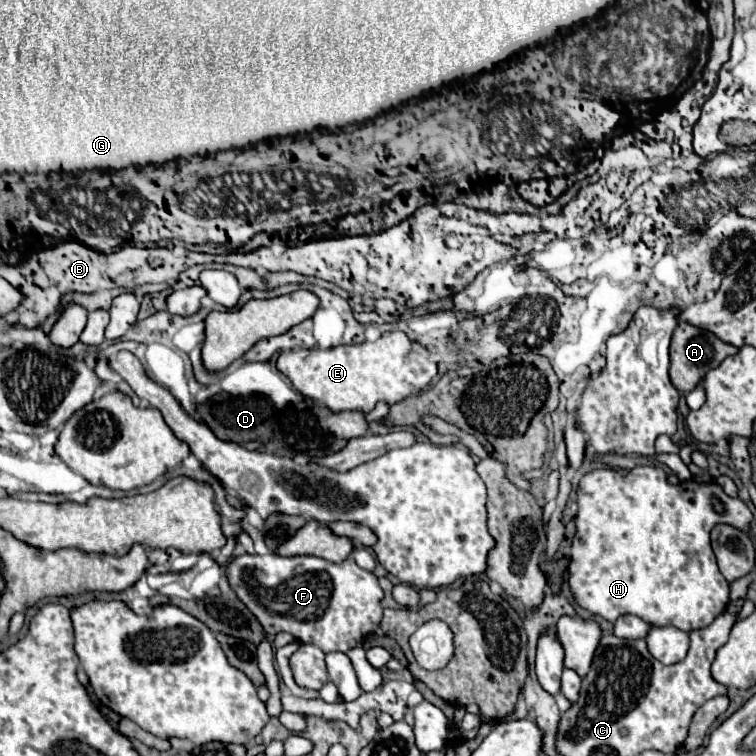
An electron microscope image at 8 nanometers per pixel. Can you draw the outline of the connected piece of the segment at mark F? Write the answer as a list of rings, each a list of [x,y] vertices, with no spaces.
[[[241,553],[227,565],[225,571],[231,587],[235,589],[237,597],[249,607],[249,611],[257,617],[269,637],[277,635],[279,631],[287,631],[303,643],[313,643],[323,653],[331,651],[349,651],[355,645],[361,645],[363,639],[377,631],[379,621],[383,619],[383,589],[379,587],[377,577],[371,571],[357,567],[355,559],[349,557],[341,563],[333,563],[313,555],[295,555],[283,557],[277,553],[267,555],[251,555]]]

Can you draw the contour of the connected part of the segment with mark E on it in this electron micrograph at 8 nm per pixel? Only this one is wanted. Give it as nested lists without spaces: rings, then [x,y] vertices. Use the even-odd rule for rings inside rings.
[[[391,331],[379,337],[377,341],[365,341],[357,345],[339,345],[331,349],[293,349],[293,351],[283,351],[277,359],[277,369],[289,377],[293,387],[309,397],[315,399],[323,405],[327,405],[331,411],[363,411],[369,413],[379,401],[387,403],[397,403],[409,395],[419,393],[429,381],[437,375],[437,363],[429,359],[427,347],[419,345],[417,341],[411,341],[403,331]]]

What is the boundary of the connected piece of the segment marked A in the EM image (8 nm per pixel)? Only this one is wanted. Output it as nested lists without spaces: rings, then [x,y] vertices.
[[[679,323],[677,329],[673,331],[673,339],[671,339],[671,383],[681,391],[681,393],[689,393],[691,389],[695,389],[699,385],[699,381],[705,377],[707,371],[715,369],[721,365],[721,361],[729,355],[735,355],[739,349],[735,345],[729,345],[725,341],[721,341],[715,333],[699,329],[691,323]]]

